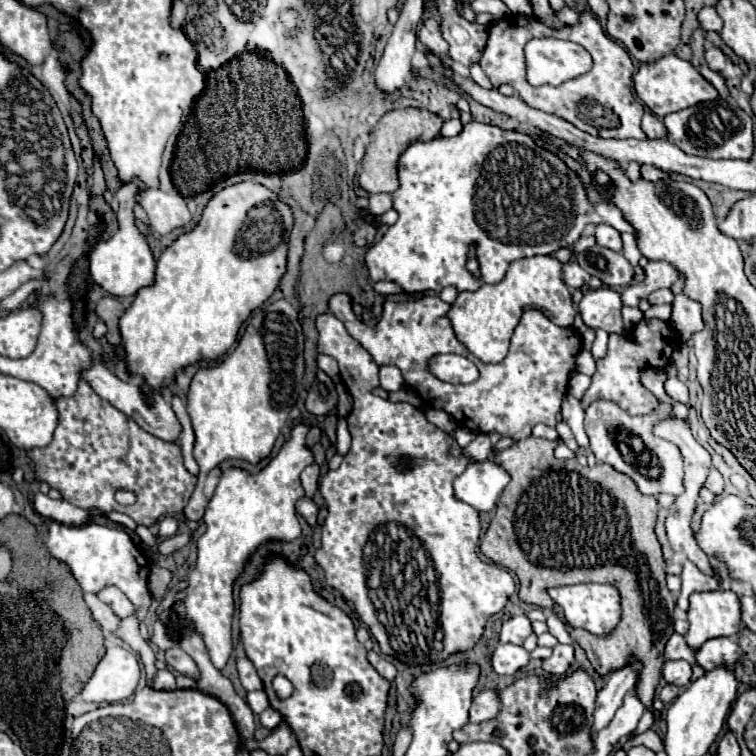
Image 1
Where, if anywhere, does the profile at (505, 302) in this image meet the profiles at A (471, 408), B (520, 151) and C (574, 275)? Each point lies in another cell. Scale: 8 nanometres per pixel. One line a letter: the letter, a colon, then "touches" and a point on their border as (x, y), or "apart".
A: touches (510, 337)
B: touches (505, 272)
C: touches (562, 279)

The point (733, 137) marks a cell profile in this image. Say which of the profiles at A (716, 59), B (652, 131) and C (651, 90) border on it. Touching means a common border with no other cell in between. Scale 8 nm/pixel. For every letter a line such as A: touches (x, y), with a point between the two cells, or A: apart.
A: apart
B: touches (665, 126)
C: touches (690, 105)

